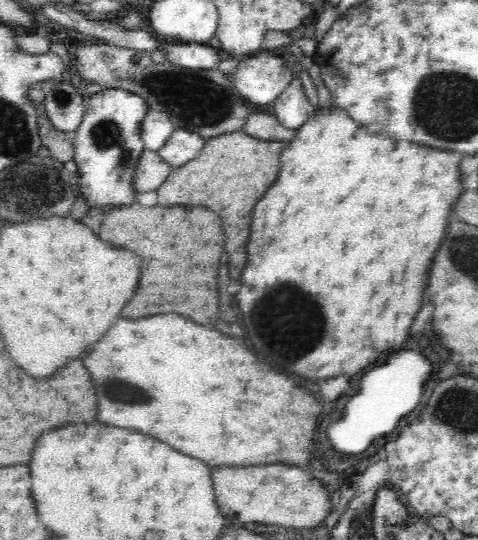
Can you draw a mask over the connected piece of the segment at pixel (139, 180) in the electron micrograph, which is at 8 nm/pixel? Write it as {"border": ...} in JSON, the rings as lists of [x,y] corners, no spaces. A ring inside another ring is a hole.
{"border":[[[143,149],[129,181],[131,190],[135,194],[155,191],[172,171],[173,169],[167,166],[167,163],[163,162],[154,151]]]}

